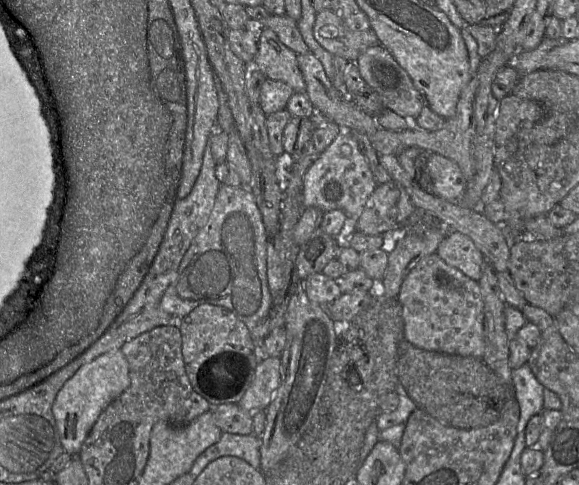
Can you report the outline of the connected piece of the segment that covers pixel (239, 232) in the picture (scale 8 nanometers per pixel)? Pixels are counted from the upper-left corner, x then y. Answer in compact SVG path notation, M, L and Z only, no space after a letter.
M221 184L206 225L185 253L175 278L162 297L162 309L182 319L200 305L217 305L231 311L246 325L256 326L269 315L272 307L267 281L267 246L268 235L253 193L248 187Z

